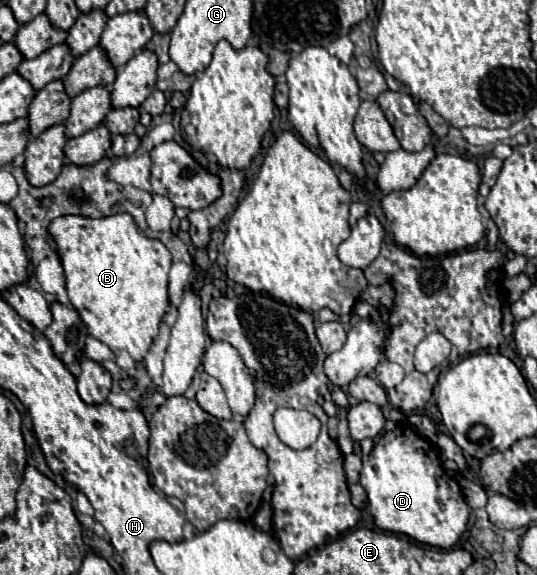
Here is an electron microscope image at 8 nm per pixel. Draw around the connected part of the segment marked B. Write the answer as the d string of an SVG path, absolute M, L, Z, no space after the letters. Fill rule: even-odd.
M112 214L104 218L60 216L48 226L48 234L56 244L60 264L66 274L66 292L72 308L84 320L88 332L104 342L112 352L126 350L136 362L142 362L148 348L158 338L160 324L170 310L168 270L172 256L160 240L150 240L136 228L130 214Z

